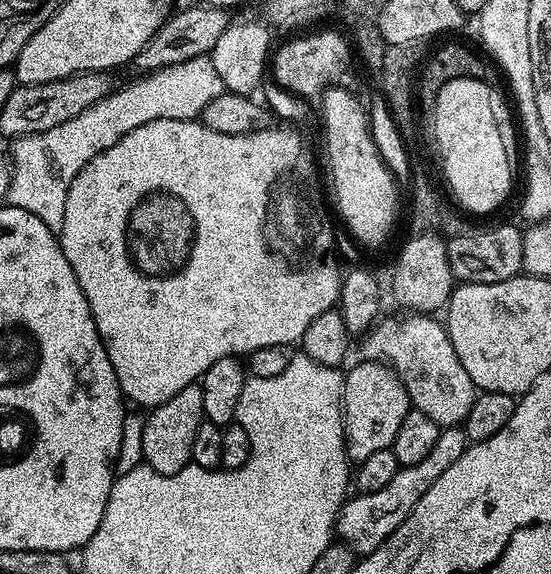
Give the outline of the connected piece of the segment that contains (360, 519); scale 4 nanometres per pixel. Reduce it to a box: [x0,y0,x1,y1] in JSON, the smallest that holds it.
[334,426,469,557]

